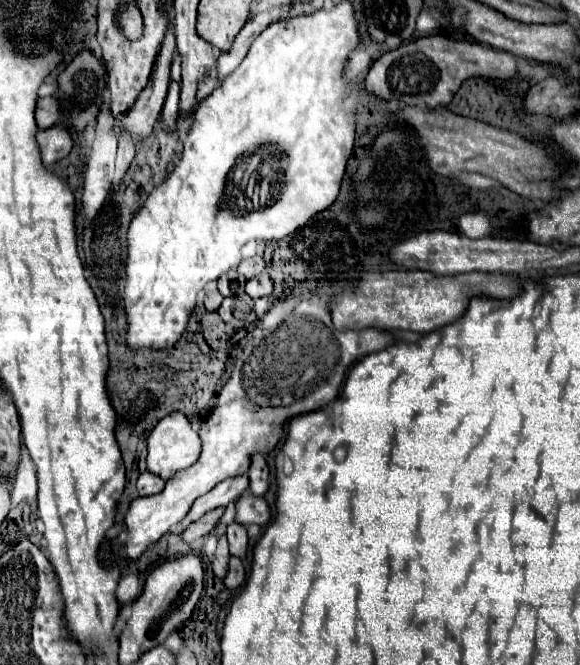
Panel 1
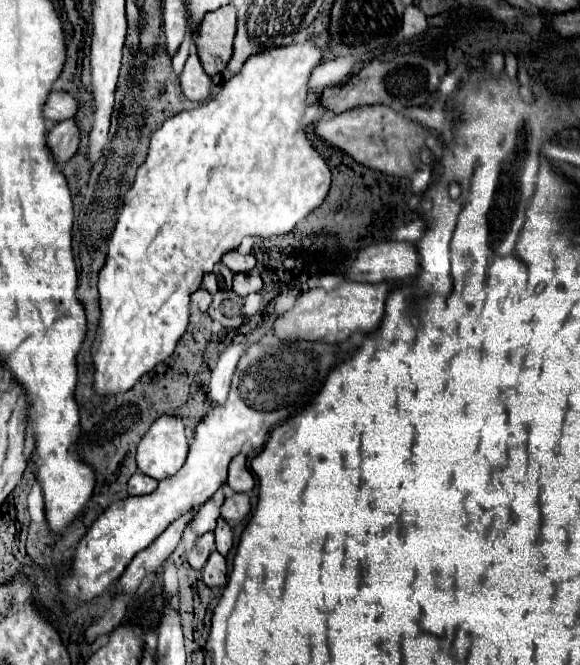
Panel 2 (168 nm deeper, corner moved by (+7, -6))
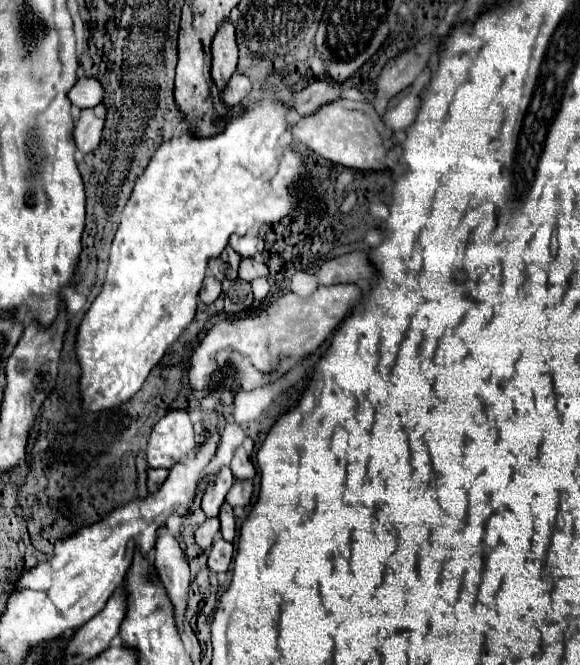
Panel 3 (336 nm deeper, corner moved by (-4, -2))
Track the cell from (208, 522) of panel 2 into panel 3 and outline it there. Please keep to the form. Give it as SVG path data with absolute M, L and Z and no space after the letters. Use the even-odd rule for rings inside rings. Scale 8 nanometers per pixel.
M223 466L221 472L219 472L219 476L217 476L217 480L215 480L215 484L211 488L207 488L205 494L203 494L201 508L207 514L207 518L217 518L219 516L221 506L225 502L225 496L229 492L229 488L233 486L233 482L235 482L235 478L231 474L231 468Z

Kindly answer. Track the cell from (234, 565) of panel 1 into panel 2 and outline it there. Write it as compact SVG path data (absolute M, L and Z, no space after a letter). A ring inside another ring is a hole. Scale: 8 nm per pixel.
M212 552L206 566L202 568L202 580L206 586L224 586L226 584L226 560L220 552Z

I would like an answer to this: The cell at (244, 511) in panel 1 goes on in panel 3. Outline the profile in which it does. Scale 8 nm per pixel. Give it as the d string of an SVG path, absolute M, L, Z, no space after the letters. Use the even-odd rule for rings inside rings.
M237 480L235 484L233 484L233 488L229 490L229 494L227 494L227 504L231 504L233 508L235 506L249 506L249 502L251 502L251 496L253 496L253 484L251 484L251 480Z

